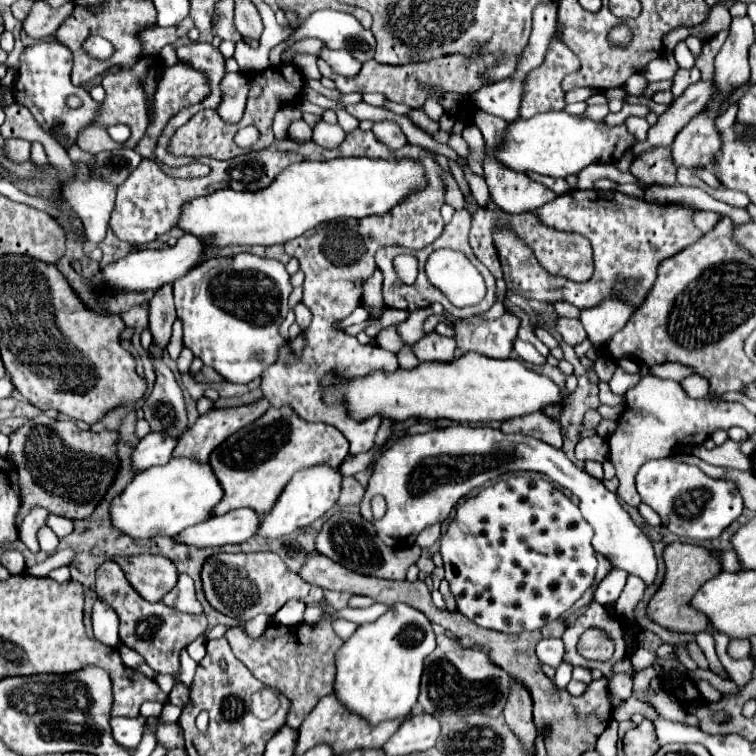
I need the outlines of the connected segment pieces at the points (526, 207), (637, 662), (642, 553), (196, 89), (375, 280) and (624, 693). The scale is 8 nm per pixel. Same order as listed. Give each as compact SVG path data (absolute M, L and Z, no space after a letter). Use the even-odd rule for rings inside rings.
M485 152L483 176L489 186L491 198L501 206L501 210L509 214L529 212L557 198L557 194L547 186L503 166L491 152Z
M641 647L632 655L635 655L631 657L631 661L637 672L641 672L646 668L651 667L655 661L655 653L649 652Z
M449 426L437 428L425 434L405 436L393 444L379 460L361 500L361 514L365 520L375 524L377 536L393 548L407 548L415 544L415 538L423 528L435 522L443 522L459 498L467 496L473 488L483 486L489 480L499 478L507 472L541 472L559 486L567 488L579 498L583 518L593 526L593 548L599 554L611 558L619 568L627 570L651 584L657 574L657 558L651 540L635 526L631 516L623 510L617 496L605 488L605 484L585 470L579 470L563 454L563 450L523 434L505 434L489 426ZM383 496L387 512L381 520L373 520L371 500Z
M177 62L175 66L167 68L163 74L161 74L161 80L157 84L157 90L155 94L147 100L147 116L149 116L149 126L147 126L147 132L145 136L141 138L141 144L137 144L133 150L141 156L141 158L155 158L153 156L153 148L155 148L155 142L161 134L161 128L169 122L169 118L173 114L177 114L181 108L185 106L191 106L195 102L201 102L205 98L205 94L209 94L209 86L207 86L207 80L193 68L189 68L189 64L181 64Z
M379 270L375 272L373 278L369 278L365 282L365 296L363 296L363 306L367 310L377 310L377 312L385 312L387 306L383 304L382 296L383 275Z
M613 674L613 676L611 676L611 692L613 692L615 696L619 696L621 700L629 698L629 692L631 692L631 676Z

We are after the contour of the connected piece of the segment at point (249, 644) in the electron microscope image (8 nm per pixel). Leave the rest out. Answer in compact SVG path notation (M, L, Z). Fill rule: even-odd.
M323 616L317 624L299 624L293 628L271 624L259 638L247 636L241 626L231 626L225 632L225 638L231 644L233 654L251 670L257 680L289 698L291 708L285 718L285 724L289 728L297 728L303 716L307 716L323 696L333 692L333 656L341 648L343 640L335 634L331 616Z

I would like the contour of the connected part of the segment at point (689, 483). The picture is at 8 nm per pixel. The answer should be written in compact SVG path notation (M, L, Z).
M651 460L637 472L637 492L645 504L649 504L663 520L663 526L685 540L713 540L735 522L743 512L743 498L737 486L729 480L715 480L701 468L675 462L675 460Z

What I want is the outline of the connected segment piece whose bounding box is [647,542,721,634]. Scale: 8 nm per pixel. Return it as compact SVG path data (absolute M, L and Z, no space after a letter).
M689 542L667 544L665 550L663 550L663 556L665 556L665 580L659 586L659 590L655 592L655 596L649 600L647 616L653 622L657 622L659 626L673 630L673 632L693 632L693 634L697 634L701 630L707 630L705 616L697 616L697 612L693 612L693 608L689 608L689 600L693 598L697 588L701 588L701 584L705 584L717 572L721 572L719 560L713 558L707 548L695 546L695 544L689 544Z

